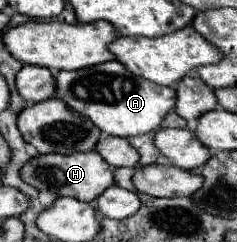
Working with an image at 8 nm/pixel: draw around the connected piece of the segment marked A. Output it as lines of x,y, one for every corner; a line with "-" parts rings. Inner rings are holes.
117,60
103,62
97,66
73,70
73,72
55,72
55,96
63,100
69,110
89,118
101,132
111,136
139,136
151,130
157,130
161,120
175,106
175,90
167,86
155,86
145,82
139,76
133,76

